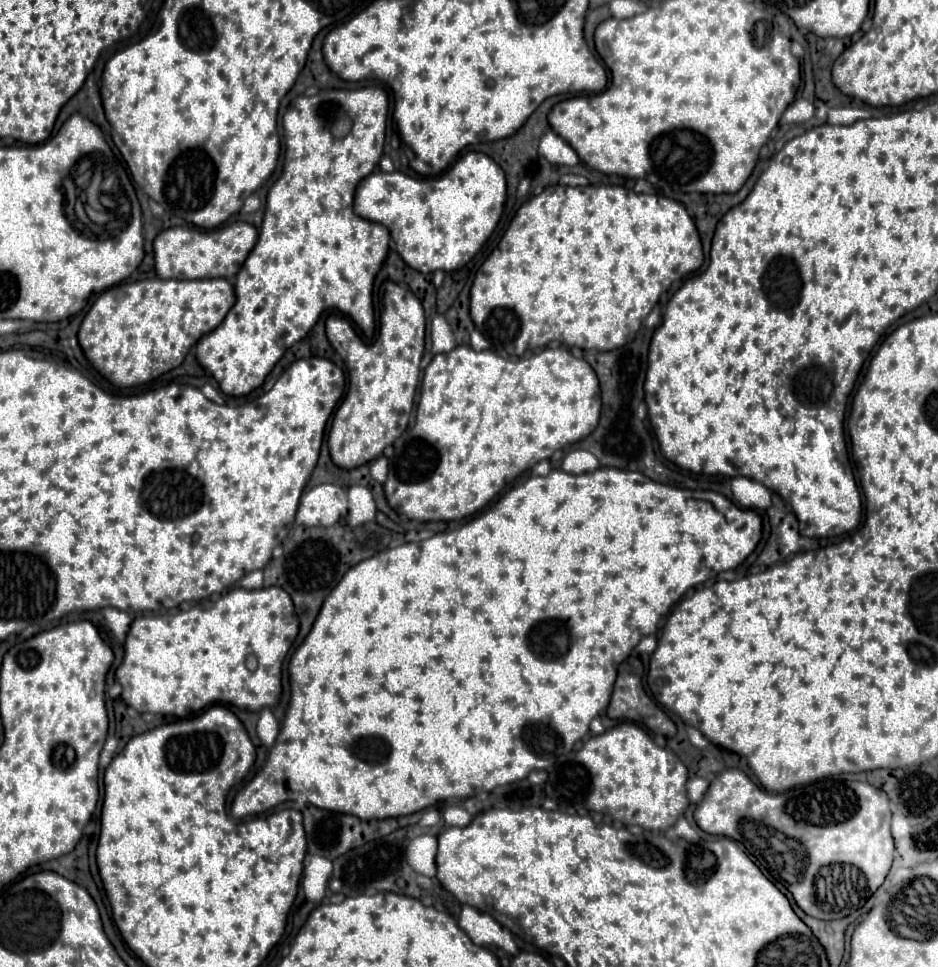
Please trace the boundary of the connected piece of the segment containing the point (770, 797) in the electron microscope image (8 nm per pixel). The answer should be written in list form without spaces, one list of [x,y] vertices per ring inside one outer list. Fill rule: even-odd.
[[[726,769],[710,783],[694,811],[694,821],[710,835],[724,835],[742,843],[758,867],[764,867],[774,879],[786,881],[786,889],[806,915],[826,919],[830,913],[830,919],[842,919],[860,909],[872,895],[870,891],[882,885],[892,857],[898,855],[890,835],[890,808],[894,811],[882,789],[862,781],[830,777],[786,793],[768,793],[744,771]],[[816,879],[826,883],[820,893]]]

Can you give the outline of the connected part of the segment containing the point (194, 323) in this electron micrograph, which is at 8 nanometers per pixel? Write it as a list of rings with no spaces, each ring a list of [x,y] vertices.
[[[142,279],[122,283],[104,291],[94,301],[80,325],[78,341],[92,367],[110,383],[118,387],[142,385],[178,367],[190,347],[196,345],[204,333],[210,333],[220,325],[234,301],[234,287],[226,279]]]

